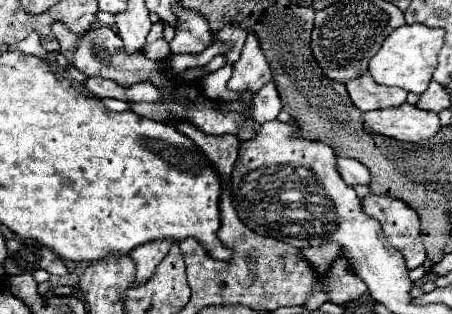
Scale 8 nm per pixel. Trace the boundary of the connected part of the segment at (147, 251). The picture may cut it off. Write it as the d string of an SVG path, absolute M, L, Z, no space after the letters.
M156 239L156 241L144 243L142 247L136 247L130 253L130 257L136 263L136 283L134 285L142 285L144 279L150 279L150 273L154 273L156 265L166 257L172 243L174 243L172 239Z

